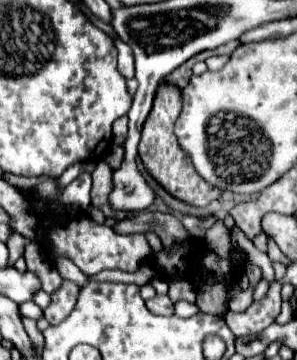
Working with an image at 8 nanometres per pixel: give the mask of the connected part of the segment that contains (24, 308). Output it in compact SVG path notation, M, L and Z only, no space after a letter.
M34 301L22 303L22 305L20 305L20 313L22 313L22 317L34 319L34 321L38 321L38 319L42 317L42 309L40 309L40 307L38 307Z

